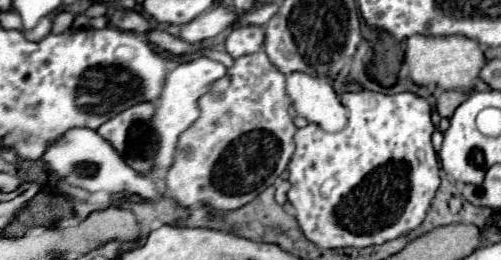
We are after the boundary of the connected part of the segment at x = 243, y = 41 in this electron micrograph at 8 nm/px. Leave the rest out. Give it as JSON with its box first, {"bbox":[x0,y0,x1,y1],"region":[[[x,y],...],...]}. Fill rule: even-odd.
{"bbox":[227,25,263,59],"region":[[[239,25],[227,37],[227,53],[237,59],[247,53],[255,53],[263,43],[263,27],[261,25]]]}

